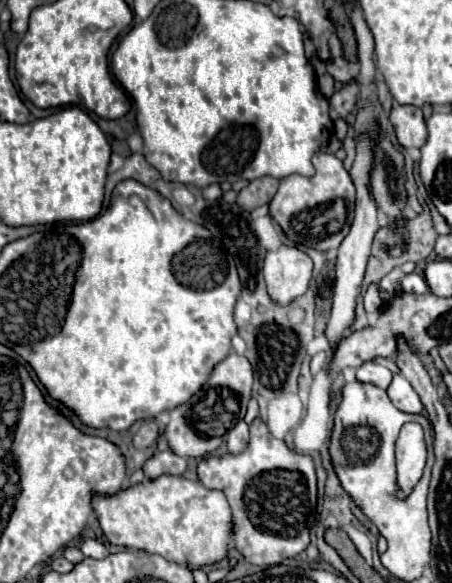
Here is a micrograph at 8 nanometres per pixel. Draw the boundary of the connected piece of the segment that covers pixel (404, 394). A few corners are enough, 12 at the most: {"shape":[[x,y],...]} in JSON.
{"shape":[[394,374],[388,396],[394,406],[408,414],[424,410],[410,382]]}

